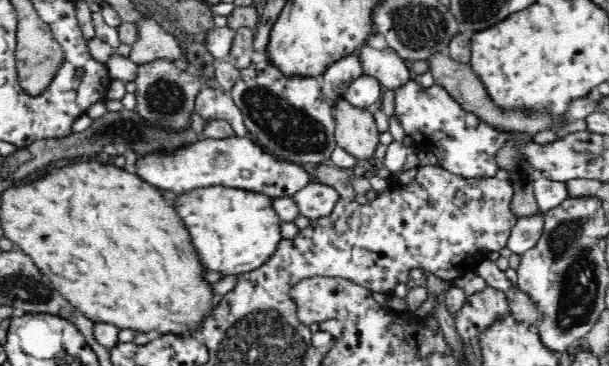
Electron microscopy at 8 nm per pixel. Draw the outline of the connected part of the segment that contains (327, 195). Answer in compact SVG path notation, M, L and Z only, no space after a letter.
M322 183L305 186L290 194L290 200L298 207L299 214L308 219L321 218L334 208L334 200L338 198L337 190Z

